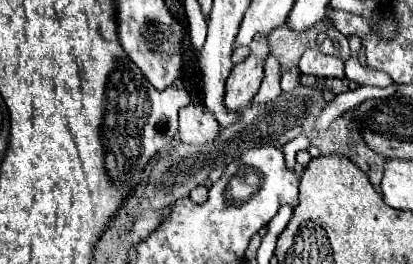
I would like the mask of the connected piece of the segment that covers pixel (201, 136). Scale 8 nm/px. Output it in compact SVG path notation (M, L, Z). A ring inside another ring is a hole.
M190 104L180 110L180 130L178 138L184 144L206 144L218 138L220 124L216 118L198 104Z

